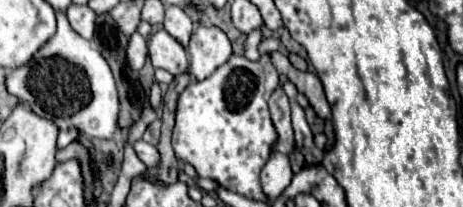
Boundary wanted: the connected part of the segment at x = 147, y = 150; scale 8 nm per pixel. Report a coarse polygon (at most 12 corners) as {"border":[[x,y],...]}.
{"border":[[135,141],[137,157],[147,167],[155,167],[159,151],[145,141]]}

